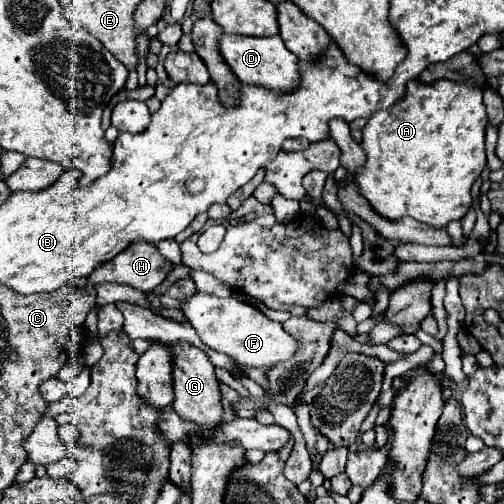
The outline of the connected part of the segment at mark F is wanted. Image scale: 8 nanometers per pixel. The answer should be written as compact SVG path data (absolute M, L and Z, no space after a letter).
M194 293L180 305L182 313L196 329L200 339L214 351L226 353L242 365L268 369L280 361L286 361L296 353L298 345L294 337L284 333L280 323L270 321L262 311L236 297L216 297L210 293Z

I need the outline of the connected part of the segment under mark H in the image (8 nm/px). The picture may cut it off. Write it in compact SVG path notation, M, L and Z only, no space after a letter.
M132 241L124 253L118 253L106 265L92 271L90 281L130 285L142 293L152 293L172 271L172 263L164 259L156 245L146 241Z

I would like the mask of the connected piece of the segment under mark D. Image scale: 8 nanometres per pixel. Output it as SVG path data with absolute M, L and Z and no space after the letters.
M222 33L218 39L218 51L224 57L224 63L230 67L230 71L238 77L242 83L268 87L274 91L290 91L296 89L298 81L298 69L296 61L298 57L294 53L288 53L284 41L280 41L280 35L272 37L244 37L244 35L226 35Z

